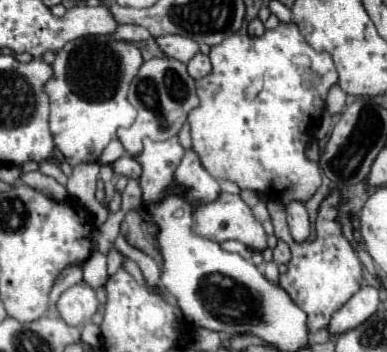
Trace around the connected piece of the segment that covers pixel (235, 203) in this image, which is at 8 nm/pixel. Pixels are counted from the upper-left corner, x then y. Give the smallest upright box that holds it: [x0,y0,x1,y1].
[193,193,267,251]

